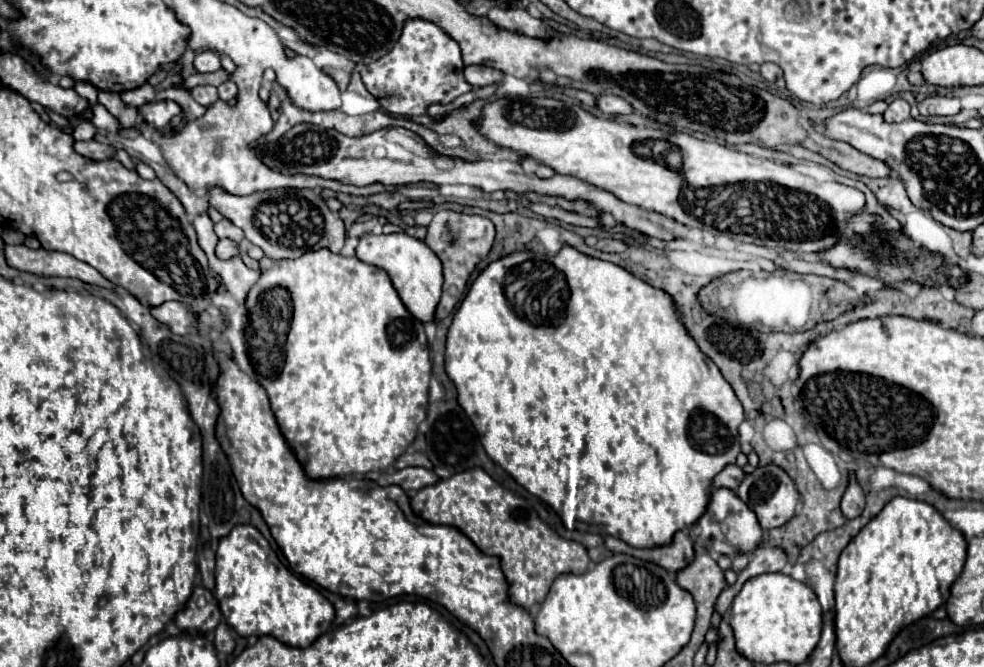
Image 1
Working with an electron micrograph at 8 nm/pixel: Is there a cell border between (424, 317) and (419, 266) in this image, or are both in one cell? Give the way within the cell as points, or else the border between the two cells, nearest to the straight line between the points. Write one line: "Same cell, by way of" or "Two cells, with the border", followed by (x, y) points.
Same cell, by way of (419, 285)

